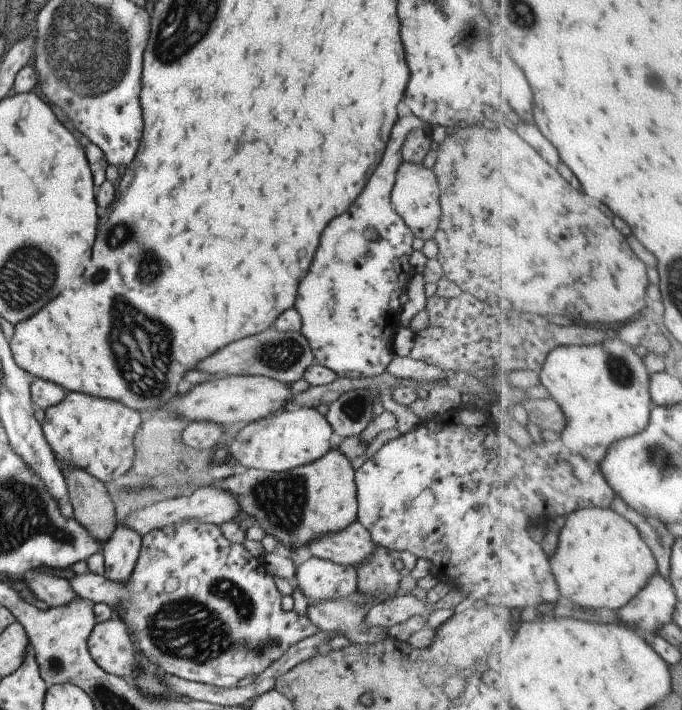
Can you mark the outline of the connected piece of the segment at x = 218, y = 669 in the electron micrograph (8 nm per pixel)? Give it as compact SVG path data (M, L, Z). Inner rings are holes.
M196 521L178 522L176 524L168 524L164 526L164 528L156 528L156 530L152 530L152 532L147 532L141 538L140 552L136 566L134 567L132 576L130 576L130 580L126 580L126 582L108 580L105 576L100 576L92 572L75 575L69 582L70 586L72 586L72 590L83 599L89 599L93 604L104 603L110 606L114 615L127 624L128 630L133 636L137 647L142 651L142 654L144 654L150 662L154 662L164 673L178 676L184 680L204 683L218 688L236 687L236 684L238 684L242 678L258 676L261 672L264 672L270 664L280 660L280 658L288 652L290 646L298 644L300 640L304 640L319 631L317 626L314 626L306 615L300 616L300 614L294 610L285 611L281 607L281 598L283 596L275 586L275 577L266 570L264 559L252 556L244 547L244 544L238 544L228 540L228 538L222 534L220 525L212 523Z

